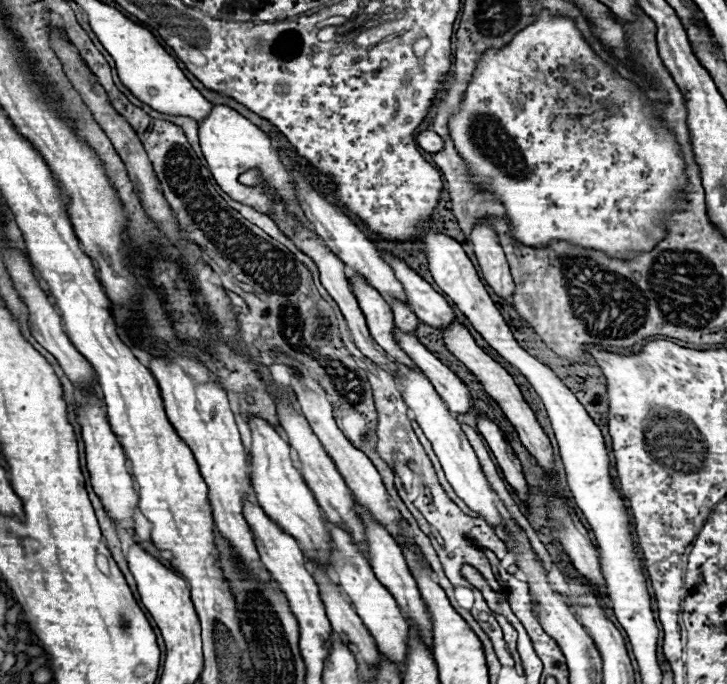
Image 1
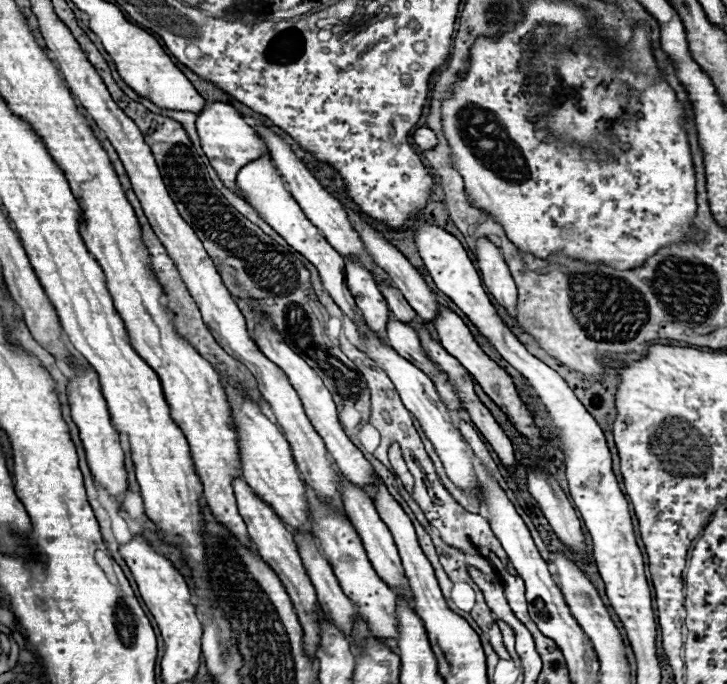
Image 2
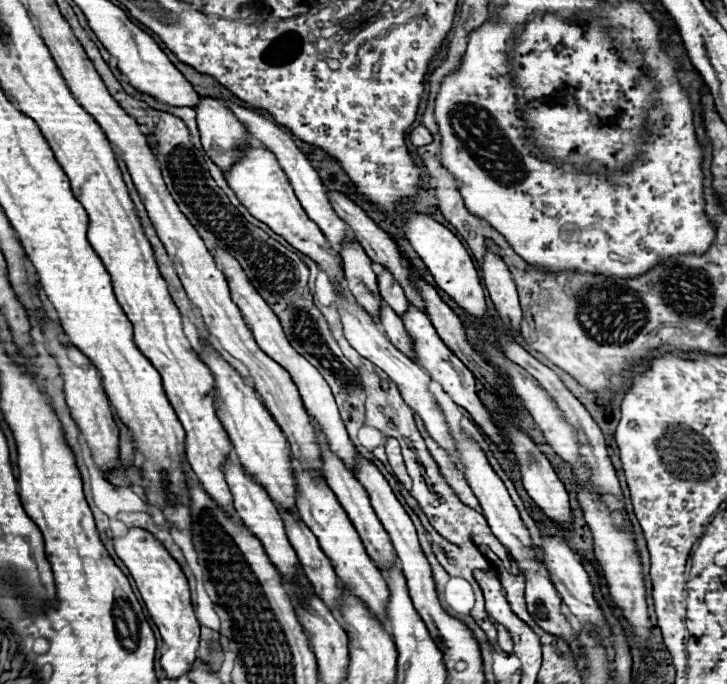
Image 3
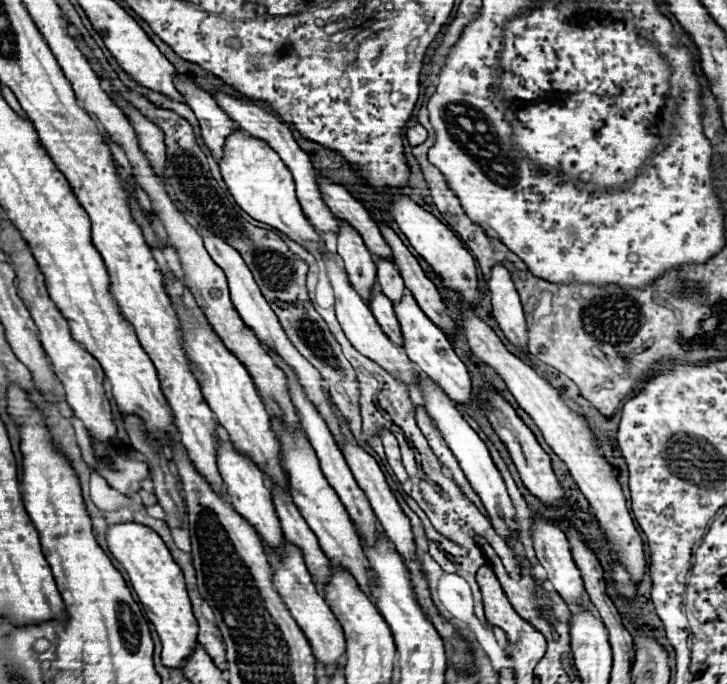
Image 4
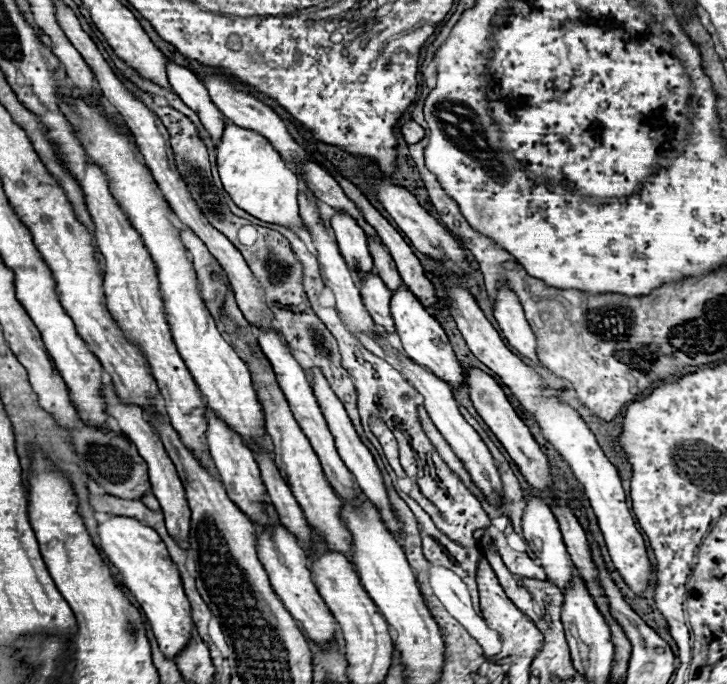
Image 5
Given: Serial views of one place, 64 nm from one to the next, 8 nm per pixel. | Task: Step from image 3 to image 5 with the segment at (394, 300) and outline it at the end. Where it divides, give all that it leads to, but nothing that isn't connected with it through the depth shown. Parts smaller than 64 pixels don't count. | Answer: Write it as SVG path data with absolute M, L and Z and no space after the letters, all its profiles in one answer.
M368 238L368 248L370 248L370 254L374 258L374 270L382 276L382 280L386 282L386 286L396 292L400 286L402 286L402 280L400 280L400 274L396 270L396 264L390 256L390 252L386 250L386 246L376 240L376 238Z

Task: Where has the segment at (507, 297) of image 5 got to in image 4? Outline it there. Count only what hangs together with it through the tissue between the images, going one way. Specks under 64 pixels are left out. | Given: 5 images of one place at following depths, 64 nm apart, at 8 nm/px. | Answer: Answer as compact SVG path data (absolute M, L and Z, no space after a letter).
M494 266L490 274L490 296L492 296L492 316L500 324L504 336L522 352L528 352L528 330L522 312L522 304L518 300L518 292L514 282L510 280L510 272L502 266Z

